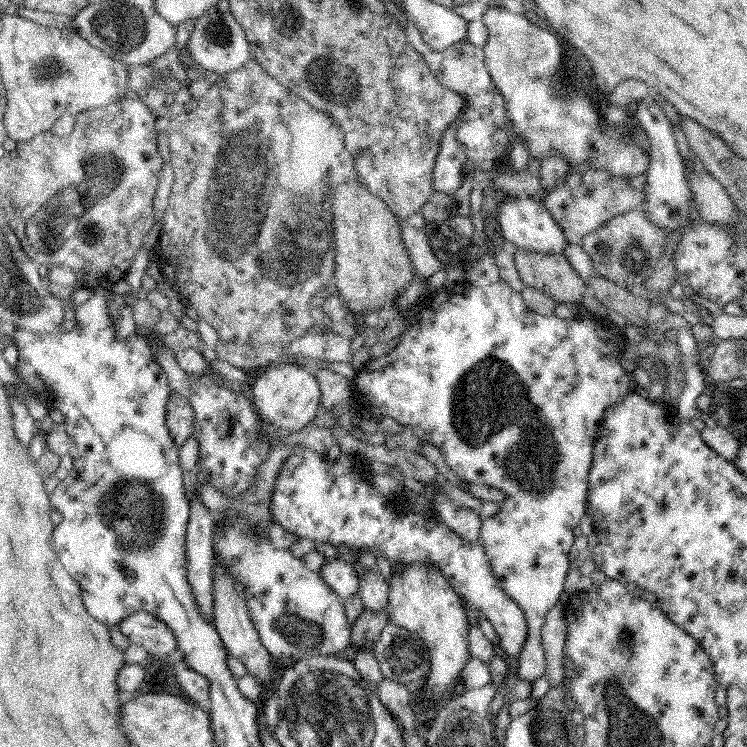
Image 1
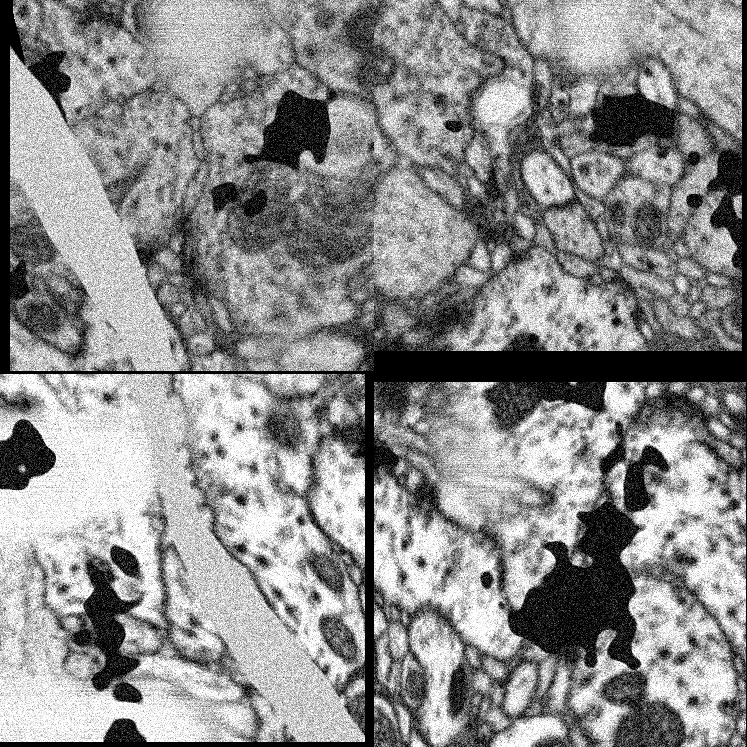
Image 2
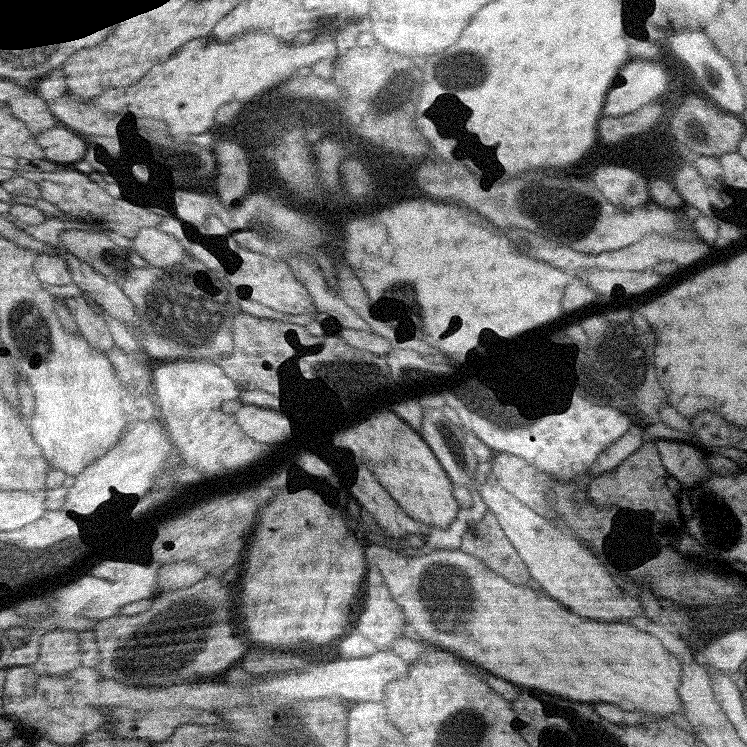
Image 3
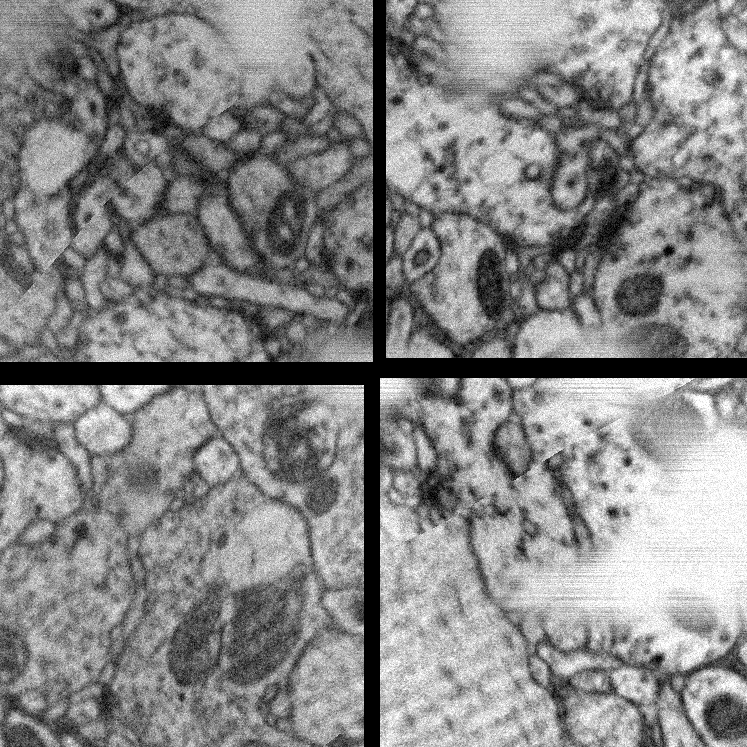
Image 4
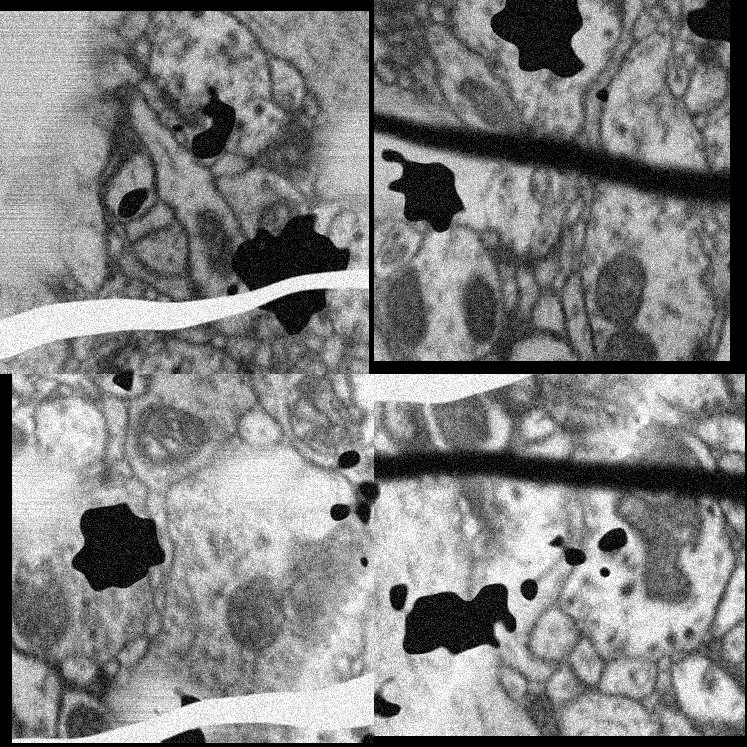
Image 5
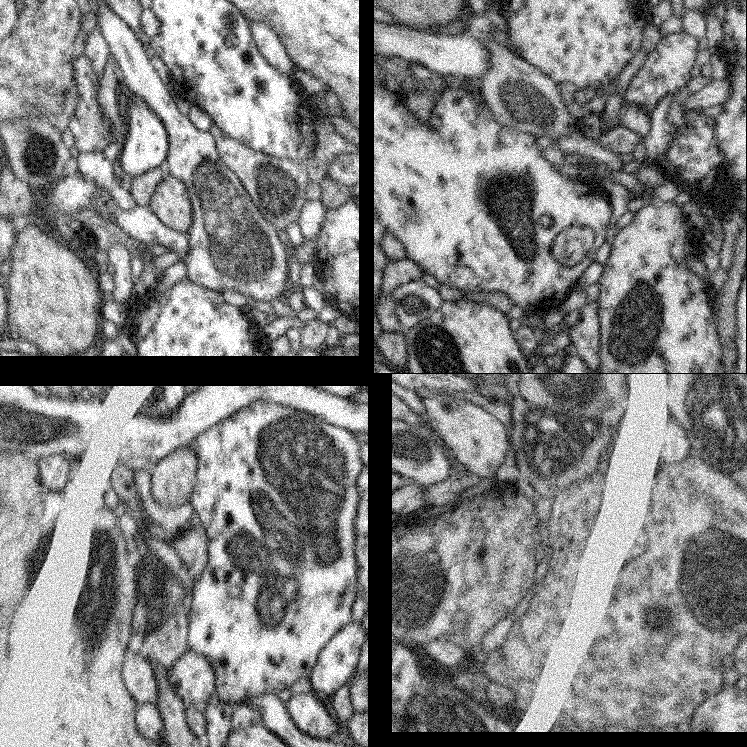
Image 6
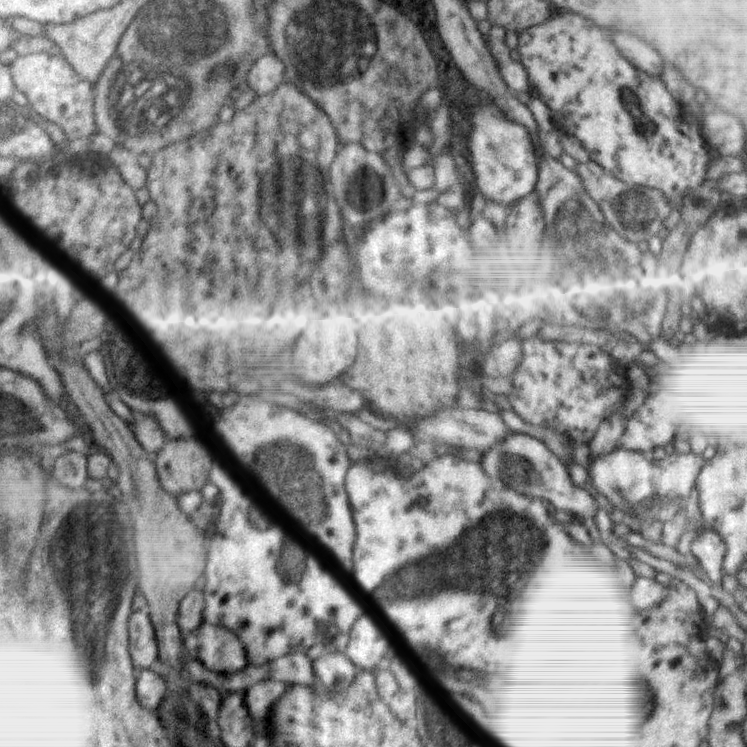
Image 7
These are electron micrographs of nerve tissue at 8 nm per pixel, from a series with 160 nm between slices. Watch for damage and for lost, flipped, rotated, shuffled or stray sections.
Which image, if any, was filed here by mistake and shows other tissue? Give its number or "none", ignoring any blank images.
3

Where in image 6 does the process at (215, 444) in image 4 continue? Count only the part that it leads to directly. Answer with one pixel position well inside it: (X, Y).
(673, 444)

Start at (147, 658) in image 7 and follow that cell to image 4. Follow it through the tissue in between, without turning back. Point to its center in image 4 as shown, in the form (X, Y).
(564, 665)

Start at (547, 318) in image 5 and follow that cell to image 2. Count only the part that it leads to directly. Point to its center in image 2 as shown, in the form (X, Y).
(521, 685)

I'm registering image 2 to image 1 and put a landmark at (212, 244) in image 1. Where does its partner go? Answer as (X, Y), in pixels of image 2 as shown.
(231, 227)

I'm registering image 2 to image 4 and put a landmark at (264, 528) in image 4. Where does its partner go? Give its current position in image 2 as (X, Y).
(339, 116)

